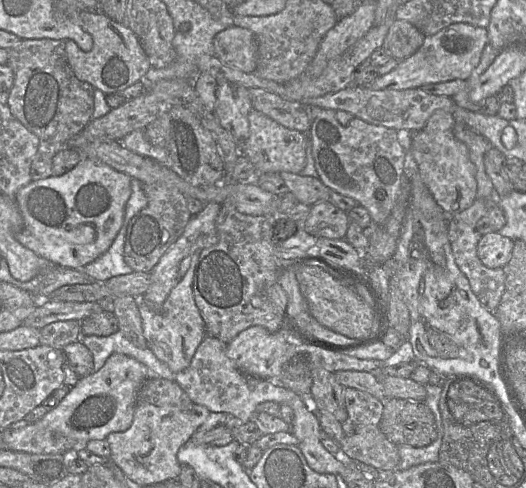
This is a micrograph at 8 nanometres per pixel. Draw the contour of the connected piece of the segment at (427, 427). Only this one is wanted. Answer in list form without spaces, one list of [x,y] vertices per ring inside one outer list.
[[[388,398],[379,429],[395,445],[424,447],[435,441],[435,418],[425,402]]]

